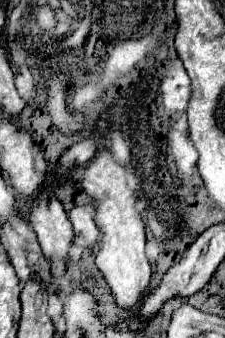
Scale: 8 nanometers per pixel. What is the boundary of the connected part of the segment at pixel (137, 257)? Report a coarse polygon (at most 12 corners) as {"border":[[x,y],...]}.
{"border":[[98,150],[82,176],[102,230],[96,266],[116,304],[140,306],[152,276],[124,168]]}

